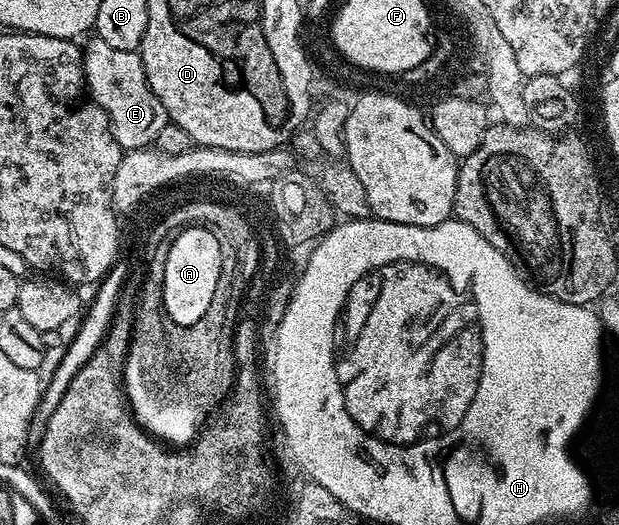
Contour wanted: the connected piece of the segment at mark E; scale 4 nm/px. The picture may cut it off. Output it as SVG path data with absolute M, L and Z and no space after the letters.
M96 37L90 39L90 43L83 47L85 84L93 102L107 113L109 127L113 130L113 142L120 145L122 152L156 144L159 129L169 122L169 114L147 81L140 54L137 51L111 49L107 41Z

